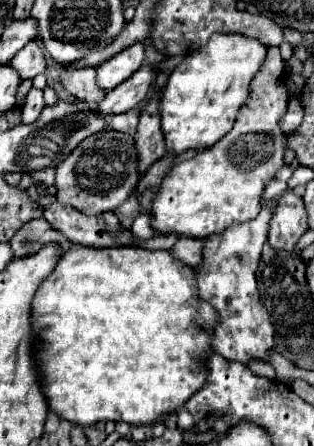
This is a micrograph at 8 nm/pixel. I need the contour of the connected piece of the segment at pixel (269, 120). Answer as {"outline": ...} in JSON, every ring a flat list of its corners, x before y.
{"outline":[[269,47,263,67,253,77,249,97,237,113,235,127,213,147,175,165,163,179,149,213,155,233,205,239,227,227,241,225,259,213,265,183,283,167,287,139,279,127,279,119,287,111,283,73,279,47]]}

